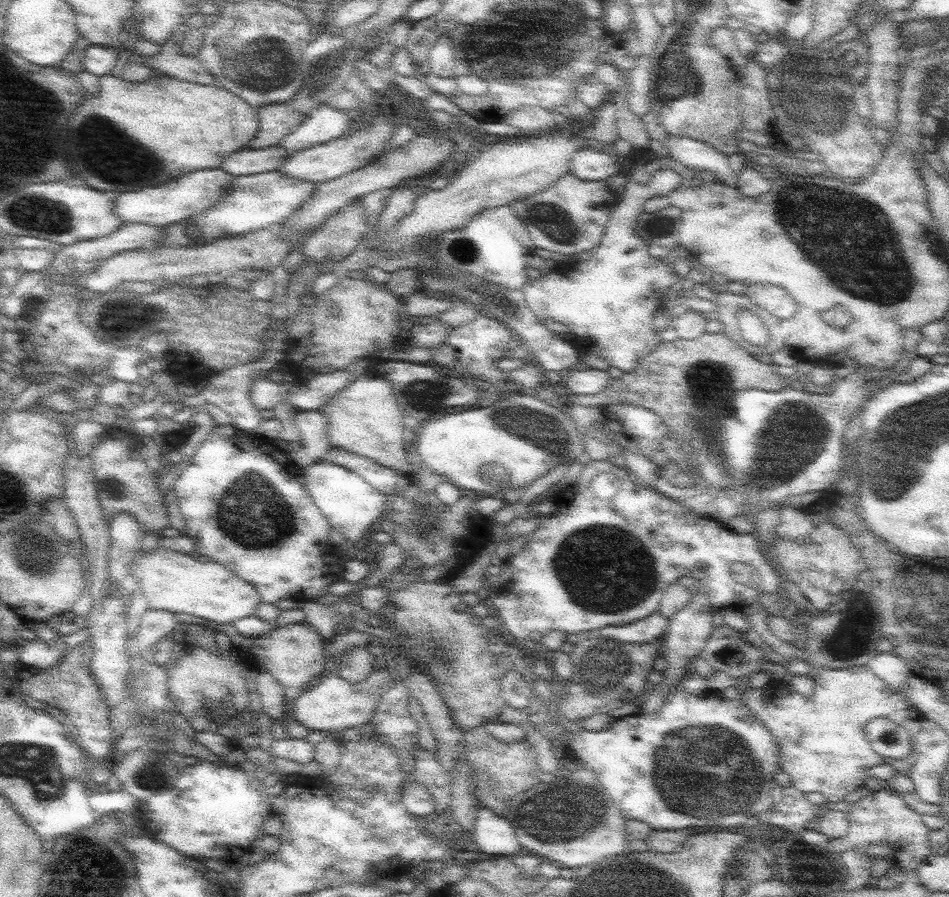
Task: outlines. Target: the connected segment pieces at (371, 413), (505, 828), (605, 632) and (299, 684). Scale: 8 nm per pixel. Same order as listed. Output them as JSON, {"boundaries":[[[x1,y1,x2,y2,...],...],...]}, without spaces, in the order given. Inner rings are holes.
{"boundaries":[[[358,378,319,408,328,417,328,440,331,448,339,448,372,459,382,466,400,470,402,476,411,474,403,431,402,408,393,386,386,378]],[[483,807,477,814,473,837,484,854,508,856,524,852,515,831,504,815]],[[660,611,624,626,605,626,598,632,604,638,614,638,620,642,637,642,638,644,663,639,669,627,669,620]],[[306,621,277,627,269,633,256,633,252,638,236,632,234,628,228,628,229,638,234,640,232,646,245,647,246,650,258,654,259,662,262,662,266,670,270,671,280,684,285,688,285,698,290,704,303,693,304,686,324,670,328,670,331,663,329,652,324,650,327,641,314,626],[252,644,252,646,250,646]]]}

